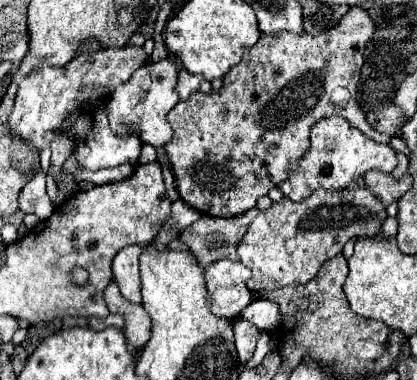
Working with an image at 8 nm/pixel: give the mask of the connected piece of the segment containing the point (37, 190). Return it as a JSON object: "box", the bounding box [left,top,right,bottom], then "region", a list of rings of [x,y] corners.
{"box":[20,172,54,220],"region":[[[38,172],[20,194],[20,210],[26,214],[36,214],[40,220],[48,220],[54,206],[46,194],[46,172]]]}

